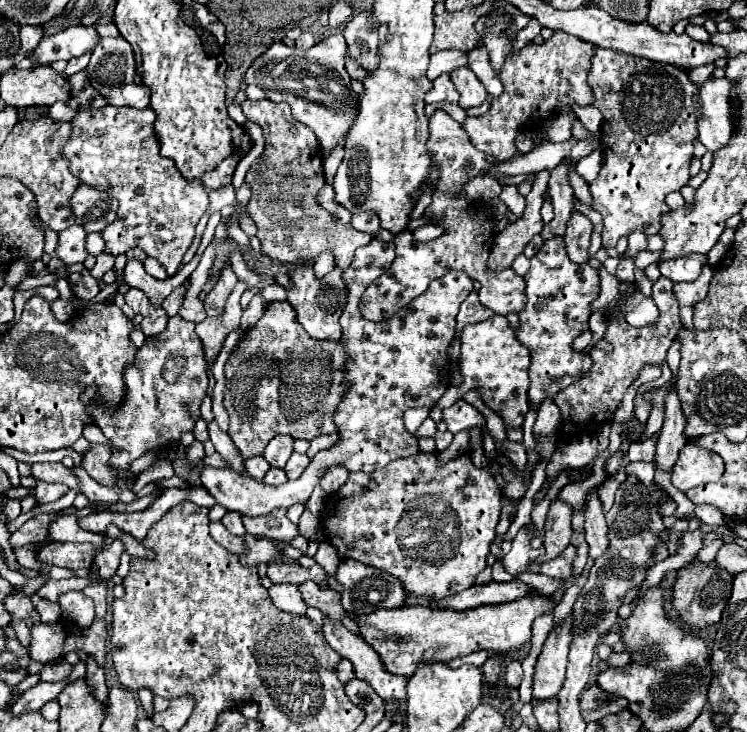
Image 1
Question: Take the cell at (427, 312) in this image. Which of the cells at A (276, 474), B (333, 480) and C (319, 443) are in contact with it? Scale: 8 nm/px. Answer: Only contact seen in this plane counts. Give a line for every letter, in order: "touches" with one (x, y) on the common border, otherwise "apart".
A: touches (273, 484)
B: touches (332, 467)
C: touches (325, 448)

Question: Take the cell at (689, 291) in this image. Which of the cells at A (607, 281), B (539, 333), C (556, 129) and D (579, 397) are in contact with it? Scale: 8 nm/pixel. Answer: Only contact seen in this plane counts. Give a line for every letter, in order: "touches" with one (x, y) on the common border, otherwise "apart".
A: apart
B: apart
C: apart
D: touches (678, 305)

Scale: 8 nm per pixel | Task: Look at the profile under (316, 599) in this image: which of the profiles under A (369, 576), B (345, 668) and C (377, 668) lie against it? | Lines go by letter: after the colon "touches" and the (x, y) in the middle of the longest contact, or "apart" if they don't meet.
A: touches (345, 608)
B: apart
C: touches (332, 619)

